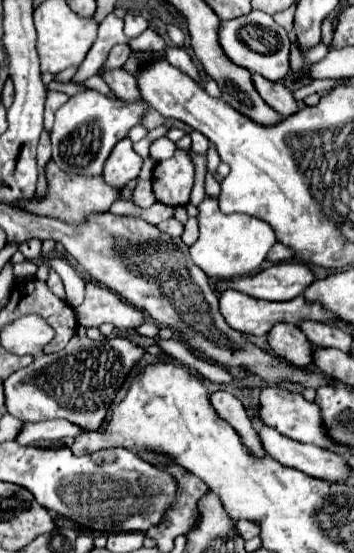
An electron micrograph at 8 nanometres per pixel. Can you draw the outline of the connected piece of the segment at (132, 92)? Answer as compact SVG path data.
M124 69L108 71L108 73L104 73L102 79L110 85L110 89L112 89L120 99L124 99L124 101L142 101L142 95L138 93L138 83L136 83L136 79L134 79L130 73L126 73Z

